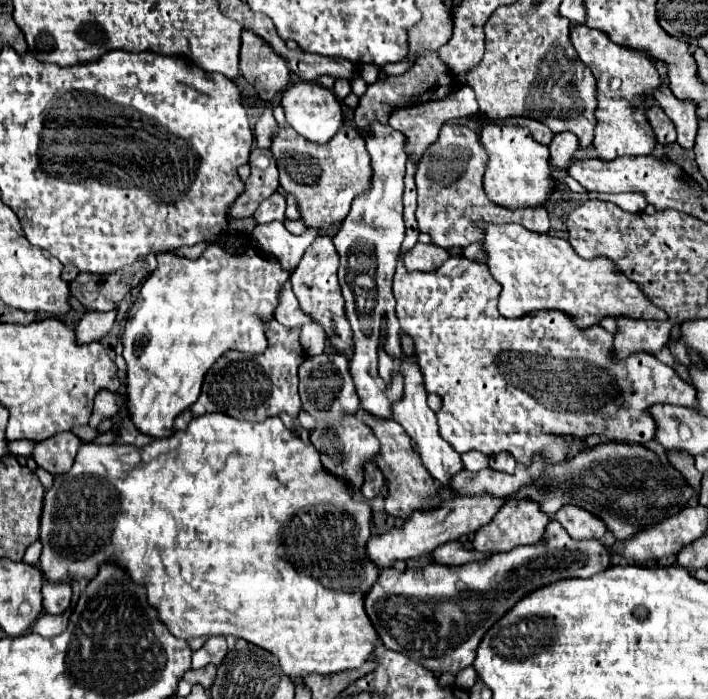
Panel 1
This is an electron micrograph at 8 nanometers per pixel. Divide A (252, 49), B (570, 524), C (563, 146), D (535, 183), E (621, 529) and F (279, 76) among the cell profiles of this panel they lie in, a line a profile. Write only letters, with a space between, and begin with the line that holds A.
A F
B
C
D
E

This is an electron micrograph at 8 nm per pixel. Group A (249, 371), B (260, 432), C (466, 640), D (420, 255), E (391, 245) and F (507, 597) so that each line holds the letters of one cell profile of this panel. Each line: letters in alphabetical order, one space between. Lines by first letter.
A
B
C F
D
E

